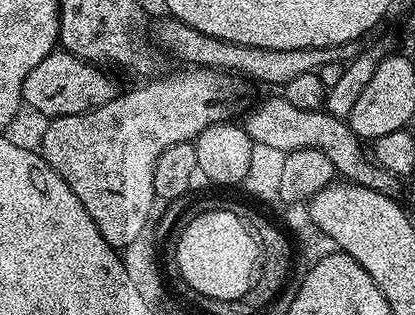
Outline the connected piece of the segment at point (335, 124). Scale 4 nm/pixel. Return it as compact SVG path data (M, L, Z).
M280 94L262 101L256 109L254 108L242 120L242 126L250 134L253 145L260 147L261 144L264 148L273 148L277 154L307 148L322 150L322 154L326 154L326 158L334 162L337 173L345 181L361 184L363 188L372 188L376 192L391 193L392 187L398 184L397 177L389 174L384 167L372 159L360 137L354 134L347 119L331 116L327 110L319 112L298 110L298 106L290 106L290 102Z

